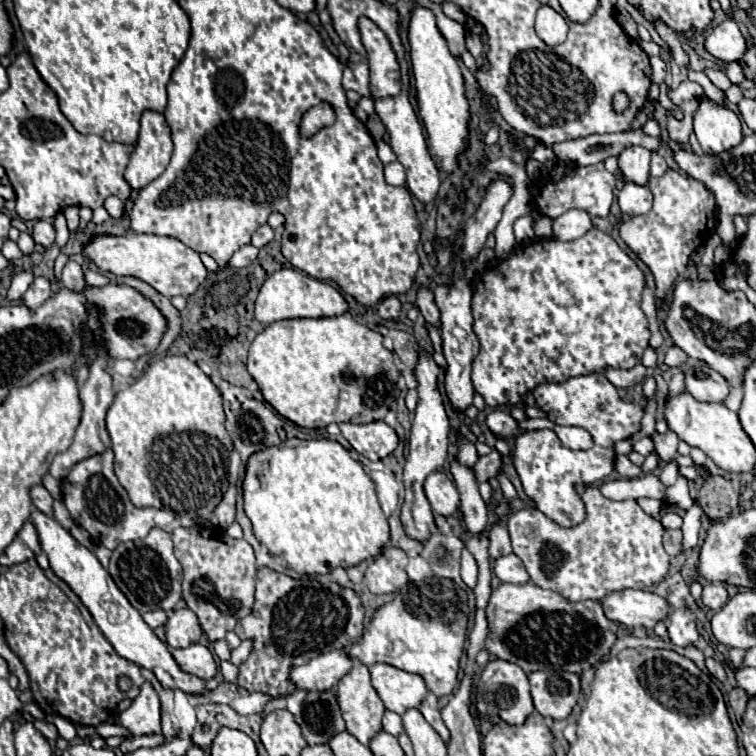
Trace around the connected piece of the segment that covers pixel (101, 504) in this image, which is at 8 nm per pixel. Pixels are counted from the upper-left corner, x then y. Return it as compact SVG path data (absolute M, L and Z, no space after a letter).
M96 454L78 462L62 480L64 504L72 520L88 530L94 542L114 550L120 542L144 538L154 528L154 508L136 508L114 474L114 454Z

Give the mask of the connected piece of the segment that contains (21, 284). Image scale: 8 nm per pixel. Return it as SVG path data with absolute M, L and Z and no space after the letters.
M20 272L18 276L14 276L14 278L12 278L12 284L10 284L8 292L6 292L6 300L18 302L20 296L28 290L28 286L30 286L32 280L34 280L34 278L32 278L32 274L28 274L28 272Z

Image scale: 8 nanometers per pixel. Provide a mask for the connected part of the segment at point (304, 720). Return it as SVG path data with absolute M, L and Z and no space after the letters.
M312 690L302 702L302 710L294 714L302 736L310 746L328 744L332 736L344 732L344 720L338 708L336 690Z

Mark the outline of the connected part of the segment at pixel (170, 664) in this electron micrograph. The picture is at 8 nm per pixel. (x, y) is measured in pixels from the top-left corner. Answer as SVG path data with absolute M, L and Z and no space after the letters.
M38 510L32 512L32 522L38 530L42 550L48 554L50 568L56 572L58 578L62 578L80 596L84 606L94 616L98 628L104 632L108 642L114 646L114 650L122 658L126 658L126 660L130 660L130 662L134 662L146 670L152 670L164 688L172 688L172 690L178 688L182 692L192 692L192 694L206 692L204 680L194 678L192 674L186 674L180 670L180 666L172 658L168 646L152 632L150 626L146 626L140 612L128 602L128 598L122 594L122 590L114 584L112 576L98 562L94 552L90 552L80 542L76 542L72 538L72 534L68 530L64 530L54 518L50 518Z

